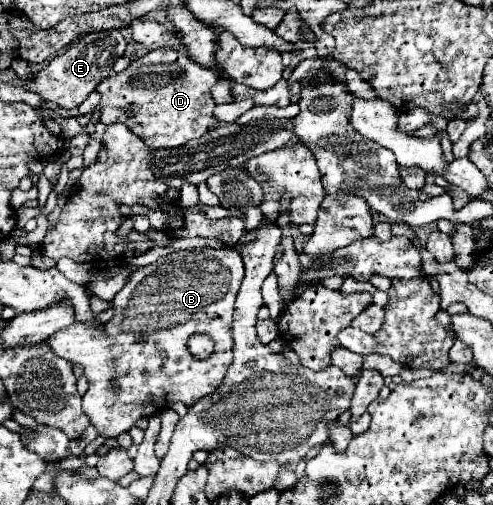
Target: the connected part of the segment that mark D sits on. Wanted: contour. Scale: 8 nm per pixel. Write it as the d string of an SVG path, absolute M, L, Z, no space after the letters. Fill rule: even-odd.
M150 51L148 55L134 59L122 73L106 77L98 83L96 91L102 95L100 121L104 125L124 123L150 149L180 147L190 139L204 135L206 129L218 123L210 115L216 105L210 97L210 87L218 79L216 75L216 71L200 67L180 51ZM128 105L134 105L134 117L126 115Z

